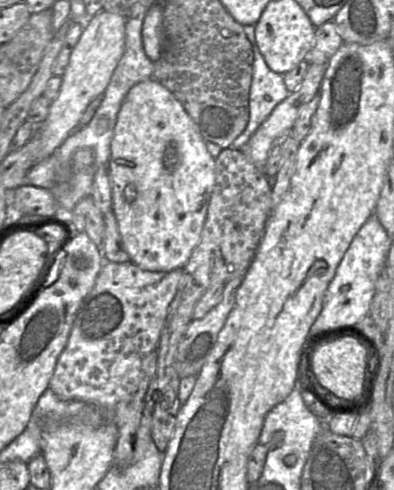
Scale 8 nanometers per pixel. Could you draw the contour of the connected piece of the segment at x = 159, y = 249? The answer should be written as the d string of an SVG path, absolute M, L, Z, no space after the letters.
M152 78L134 85L128 91L122 102L111 141L107 169L112 190L112 210L116 216L119 233L124 248L130 257L130 261L139 268L152 272L169 272L178 268L184 268L201 238L210 197L215 185L216 159L209 153L198 126L186 112L182 104L167 88Z

